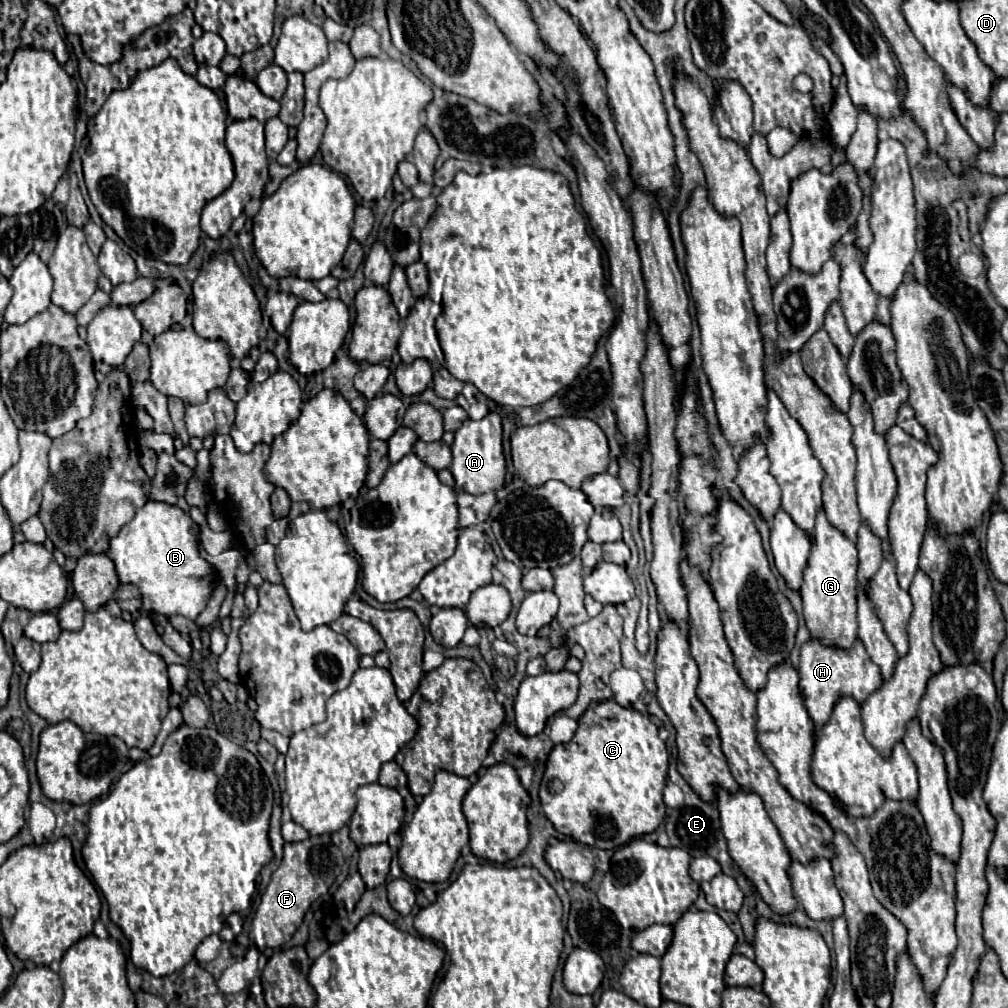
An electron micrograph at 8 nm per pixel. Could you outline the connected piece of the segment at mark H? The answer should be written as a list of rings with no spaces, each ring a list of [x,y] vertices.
[[[816,639],[804,643],[800,651],[798,675],[800,675],[800,693],[816,729],[824,727],[824,723],[832,715],[832,707],[838,703],[840,697],[854,697],[856,701],[864,703],[864,699],[868,699],[872,691],[878,691],[882,683],[880,669],[868,657],[862,641],[856,641],[854,647],[848,651],[826,647]]]

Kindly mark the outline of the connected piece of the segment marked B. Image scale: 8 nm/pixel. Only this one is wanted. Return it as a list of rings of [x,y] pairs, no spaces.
[[[148,501],[144,507],[136,511],[136,517],[130,523],[126,523],[116,537],[110,539],[110,549],[106,555],[114,561],[120,583],[132,583],[140,589],[144,611],[156,611],[166,617],[184,615],[188,619],[196,619],[196,615],[206,607],[208,595],[212,593],[218,579],[216,569],[200,557],[196,537],[198,525],[180,507]]]

